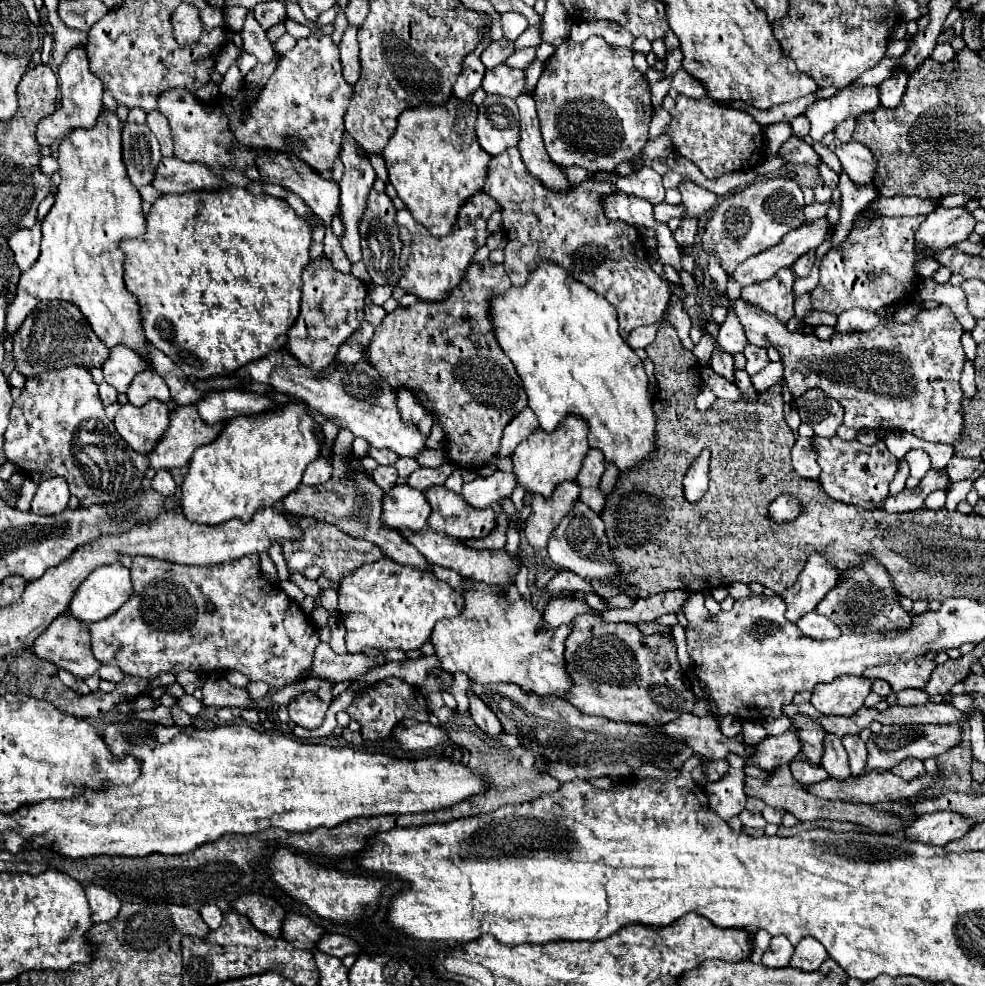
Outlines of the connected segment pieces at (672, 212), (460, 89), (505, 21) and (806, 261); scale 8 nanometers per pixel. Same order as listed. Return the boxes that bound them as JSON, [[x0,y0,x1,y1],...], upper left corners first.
[[654,203,684,223],[454,35,490,101],[502,11,528,41],[792,251,814,277]]

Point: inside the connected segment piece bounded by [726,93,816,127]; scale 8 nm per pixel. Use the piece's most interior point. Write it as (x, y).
(783, 113)

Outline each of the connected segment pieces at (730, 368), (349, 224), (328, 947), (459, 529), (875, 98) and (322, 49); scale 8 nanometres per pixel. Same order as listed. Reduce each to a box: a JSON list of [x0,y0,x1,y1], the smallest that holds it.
[[710,349,736,383],[340,133,376,263],[316,933,358,959],[426,487,496,539],[806,87,880,141],[158,33,352,177]]

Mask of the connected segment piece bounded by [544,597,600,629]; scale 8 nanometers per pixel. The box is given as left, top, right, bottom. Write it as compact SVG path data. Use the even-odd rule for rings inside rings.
M556 597L556 599L550 599L548 607L544 609L544 619L546 619L546 627L548 629L556 629L558 625L562 623L572 623L572 619L580 613L592 613L596 617L598 611L590 609L586 603L578 601L578 599L572 599L572 597Z

